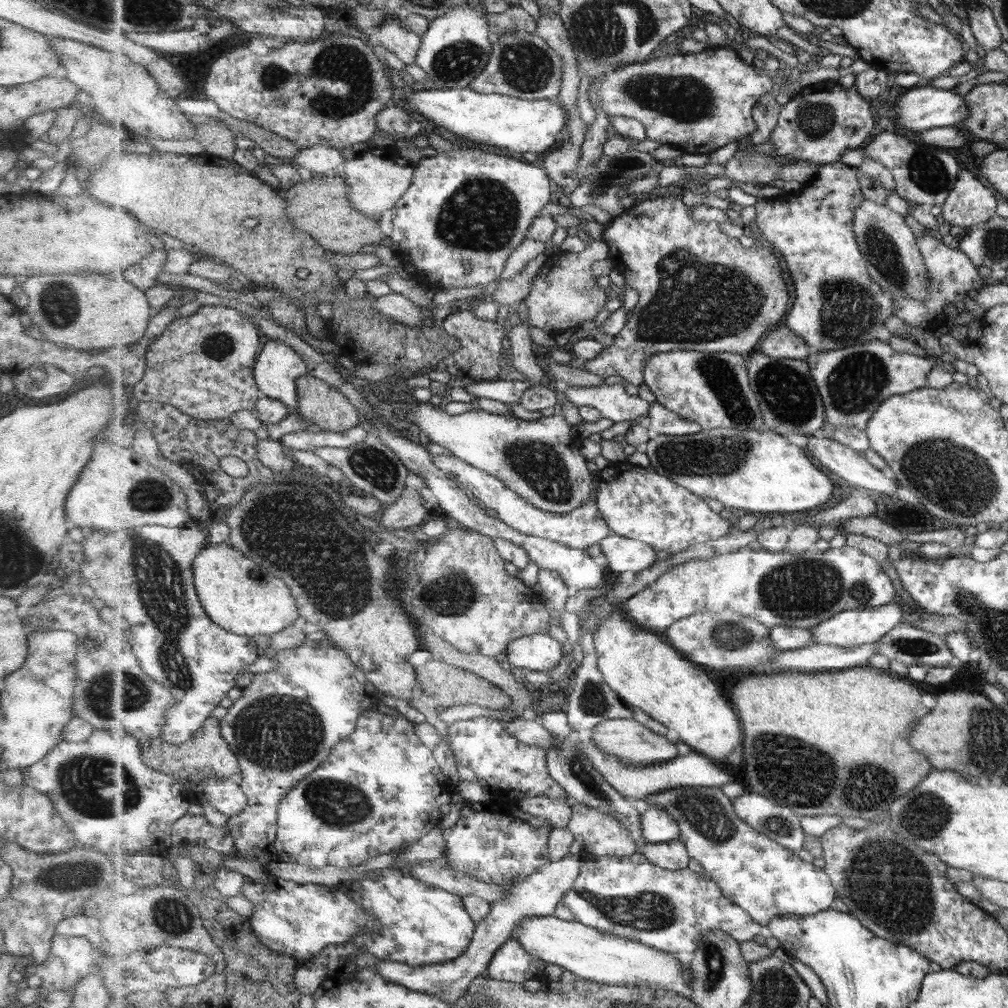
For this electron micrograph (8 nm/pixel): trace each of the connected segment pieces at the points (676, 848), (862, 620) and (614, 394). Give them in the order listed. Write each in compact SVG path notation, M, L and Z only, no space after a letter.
M680 839L662 844L662 846L649 843L640 848L639 852L643 853L656 866L670 870L683 870L689 866L689 860L691 860L689 851Z
M896 600L885 606L847 610L837 614L834 618L824 620L817 626L810 628L810 631L813 633L815 643L849 648L850 646L861 646L878 642L900 622L903 622L903 608L899 606L899 601Z
M558 383L560 391L565 394L577 408L593 406L597 408L605 418L612 422L632 422L639 416L650 413L651 404L639 396L631 396L625 392L621 384L601 386L571 386Z

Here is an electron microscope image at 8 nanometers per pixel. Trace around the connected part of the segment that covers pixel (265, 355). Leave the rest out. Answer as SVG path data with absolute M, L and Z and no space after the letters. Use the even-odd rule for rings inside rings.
M275 338L266 339L262 353L255 364L254 376L264 396L283 402L290 412L299 408L296 381L309 375L310 368L295 347Z

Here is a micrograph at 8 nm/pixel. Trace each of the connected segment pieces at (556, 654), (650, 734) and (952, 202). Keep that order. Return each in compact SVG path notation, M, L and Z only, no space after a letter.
M535 633L511 641L505 654L507 665L547 673L563 660L565 651L565 645L551 638L549 633Z
M626 718L603 720L595 726L592 732L591 739L599 748L602 748L606 754L613 754L622 758L627 766L653 766L657 763L673 760L679 754L686 752L682 745L671 742L667 737L657 734L650 727L637 722L634 718L631 720Z
M963 169L955 188L942 207L944 220L953 226L969 228L987 222L997 214L997 192L985 186L975 174Z

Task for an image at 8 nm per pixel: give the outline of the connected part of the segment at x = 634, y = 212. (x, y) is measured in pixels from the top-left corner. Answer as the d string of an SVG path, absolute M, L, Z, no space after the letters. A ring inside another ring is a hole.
M672 195L666 198L659 197L651 200L645 197L639 200L631 207L625 209L624 213L609 218L605 223L603 230L603 240L610 246L608 260L613 269L625 276L625 285L635 288L639 291L640 301L628 318L625 329L615 337L613 346L605 347L603 354L597 356L595 360L582 361L581 369L588 371L603 378L608 376L623 377L629 383L639 387L644 382L643 370L647 367L649 358L658 353L667 353L668 351L677 350L697 350L697 351L722 351L725 353L741 354L748 356L758 349L767 334L775 328L775 324L785 318L787 310L789 310L789 302L791 302L791 292L789 286L783 278L783 268L781 268L781 258L777 256L777 252L771 252L767 248L755 248L754 246L746 248L738 239L730 238L721 232L721 226L715 221L709 223L697 223L691 218L691 208L684 199L674 198Z

